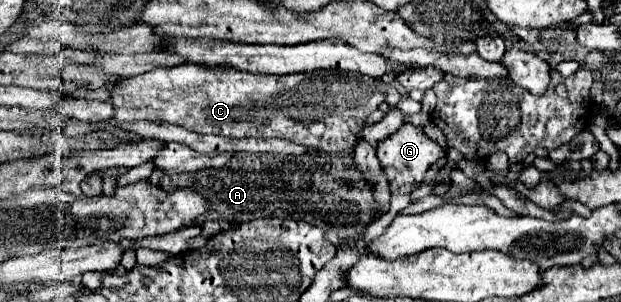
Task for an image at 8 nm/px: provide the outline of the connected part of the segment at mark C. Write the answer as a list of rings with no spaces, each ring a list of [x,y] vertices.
[[[197,63],[179,65],[173,69],[153,69],[149,73],[129,77],[117,83],[111,91],[111,103],[115,105],[117,121],[169,121],[193,129],[195,133],[211,133],[225,137],[277,137],[291,143],[301,143],[307,147],[317,147],[325,153],[341,153],[355,147],[355,135],[363,127],[367,115],[375,111],[385,101],[385,95],[377,89],[375,97],[375,79],[357,75],[357,73],[337,73],[333,69],[321,69],[321,73],[297,73],[285,77],[273,75],[255,75],[247,71],[237,71],[233,67],[203,67]]]

